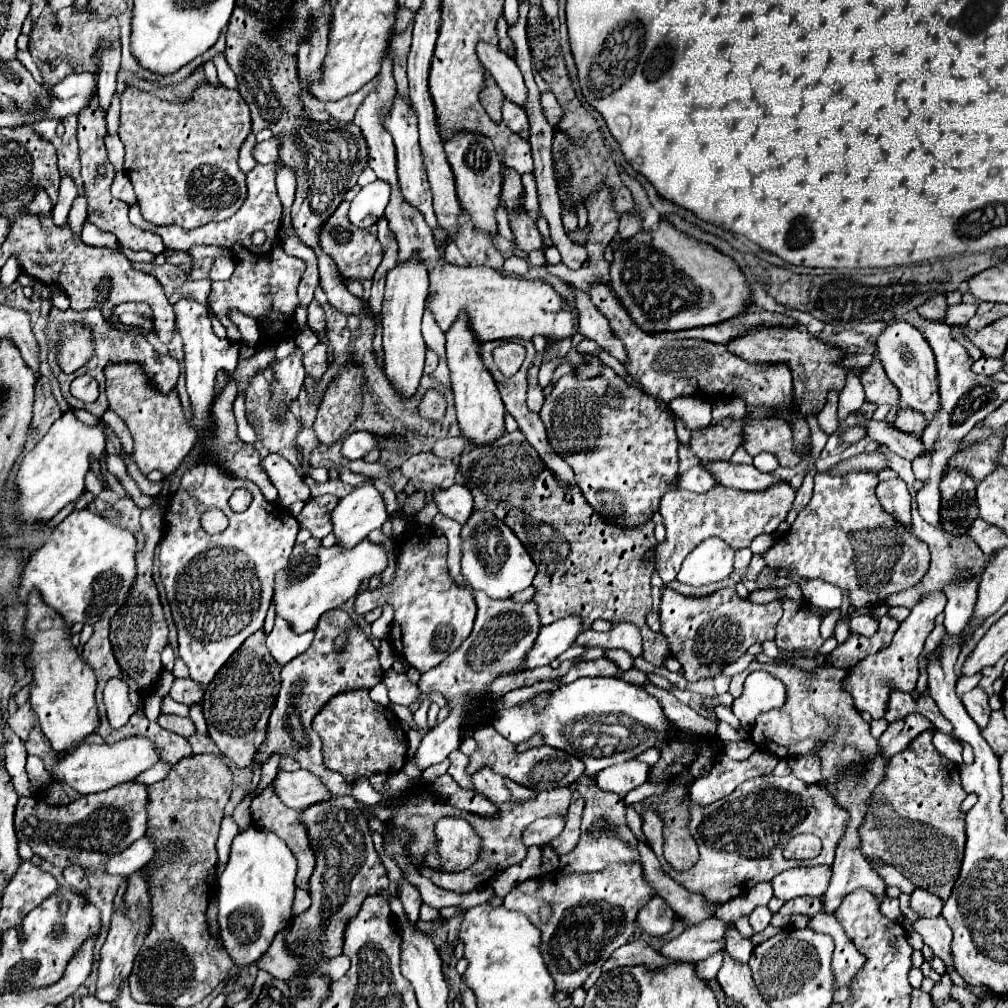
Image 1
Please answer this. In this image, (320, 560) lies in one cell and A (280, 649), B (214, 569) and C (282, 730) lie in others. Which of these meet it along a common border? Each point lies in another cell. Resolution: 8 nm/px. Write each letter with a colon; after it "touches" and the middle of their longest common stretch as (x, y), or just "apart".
A: touches (293, 627)
B: touches (276, 575)
C: touches (325, 612)

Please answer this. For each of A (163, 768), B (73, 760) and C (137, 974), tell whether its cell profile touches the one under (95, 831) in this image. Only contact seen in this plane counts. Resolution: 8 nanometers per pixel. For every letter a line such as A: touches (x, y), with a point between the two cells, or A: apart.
A: touches (140, 783)
B: touches (108, 789)
C: touches (147, 810)

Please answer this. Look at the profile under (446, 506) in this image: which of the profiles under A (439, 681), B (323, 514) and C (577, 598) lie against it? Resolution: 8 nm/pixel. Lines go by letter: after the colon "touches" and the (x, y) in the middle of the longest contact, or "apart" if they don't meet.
A: touches (451, 518)
B: apart
C: touches (470, 493)

